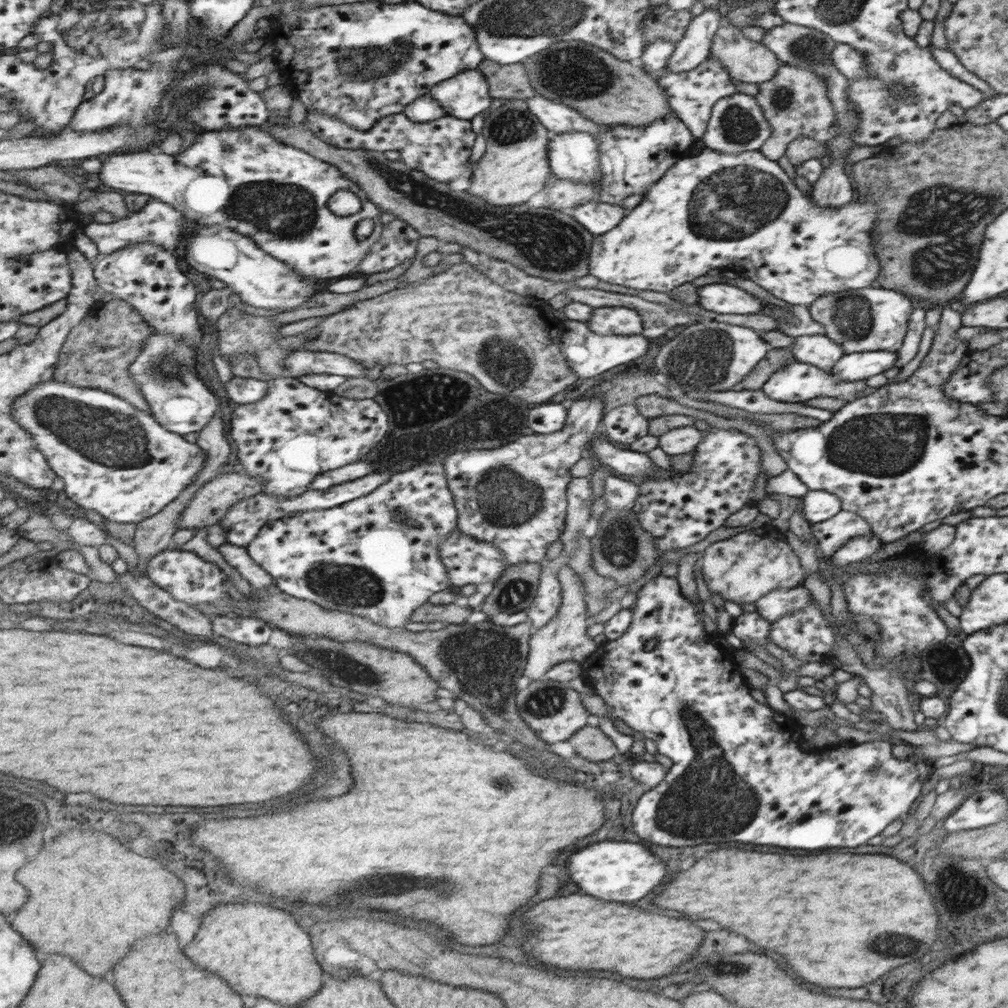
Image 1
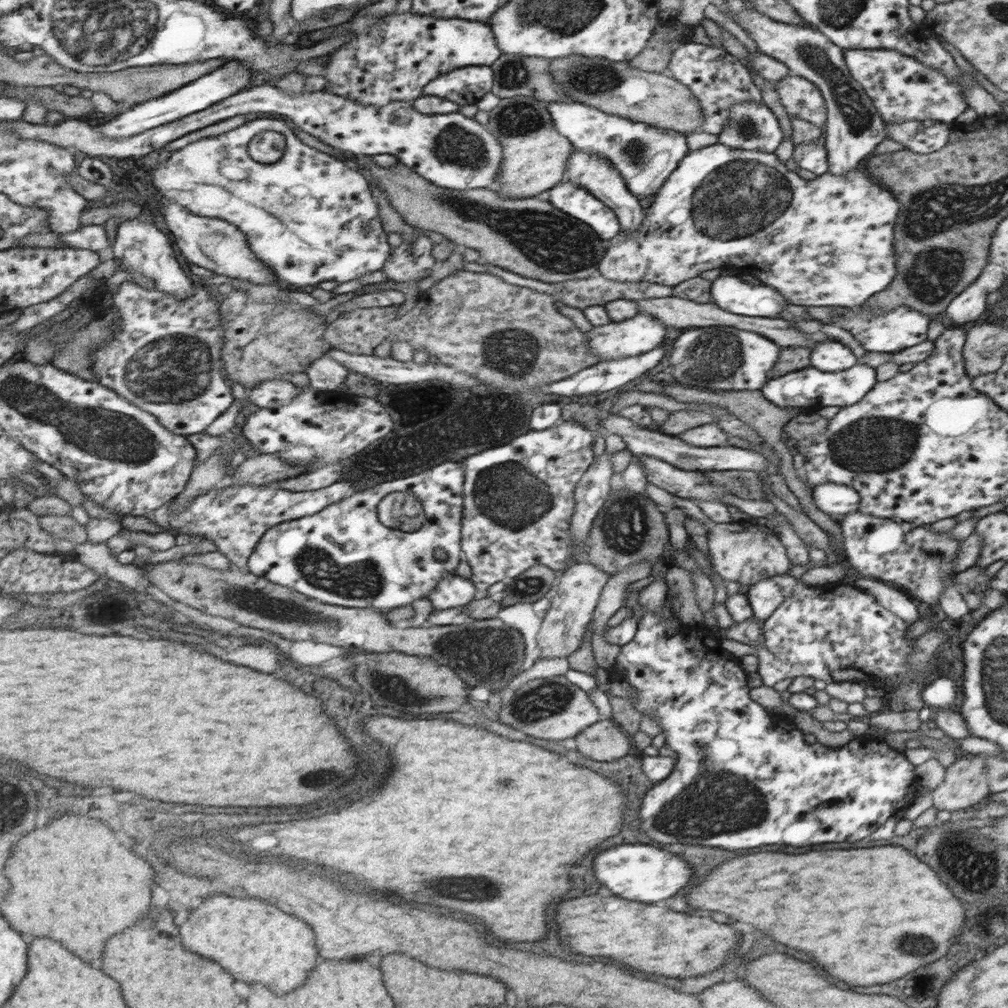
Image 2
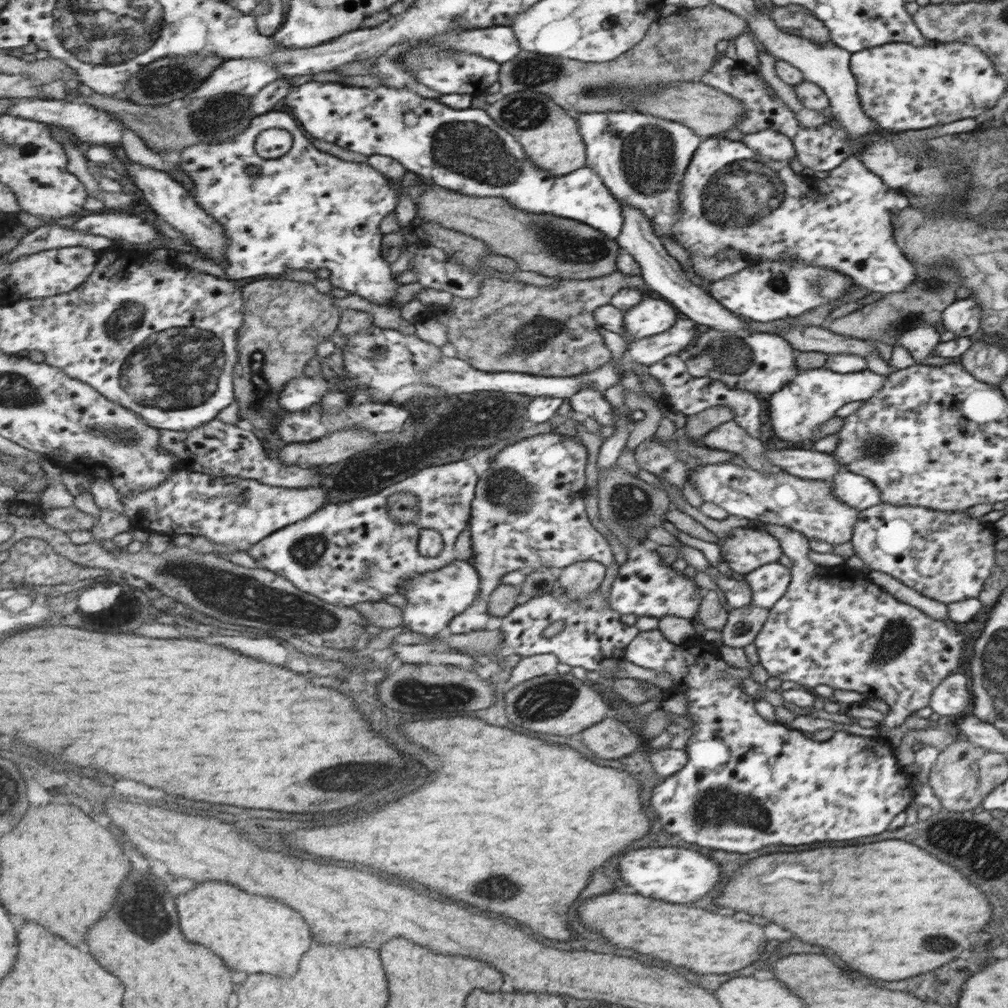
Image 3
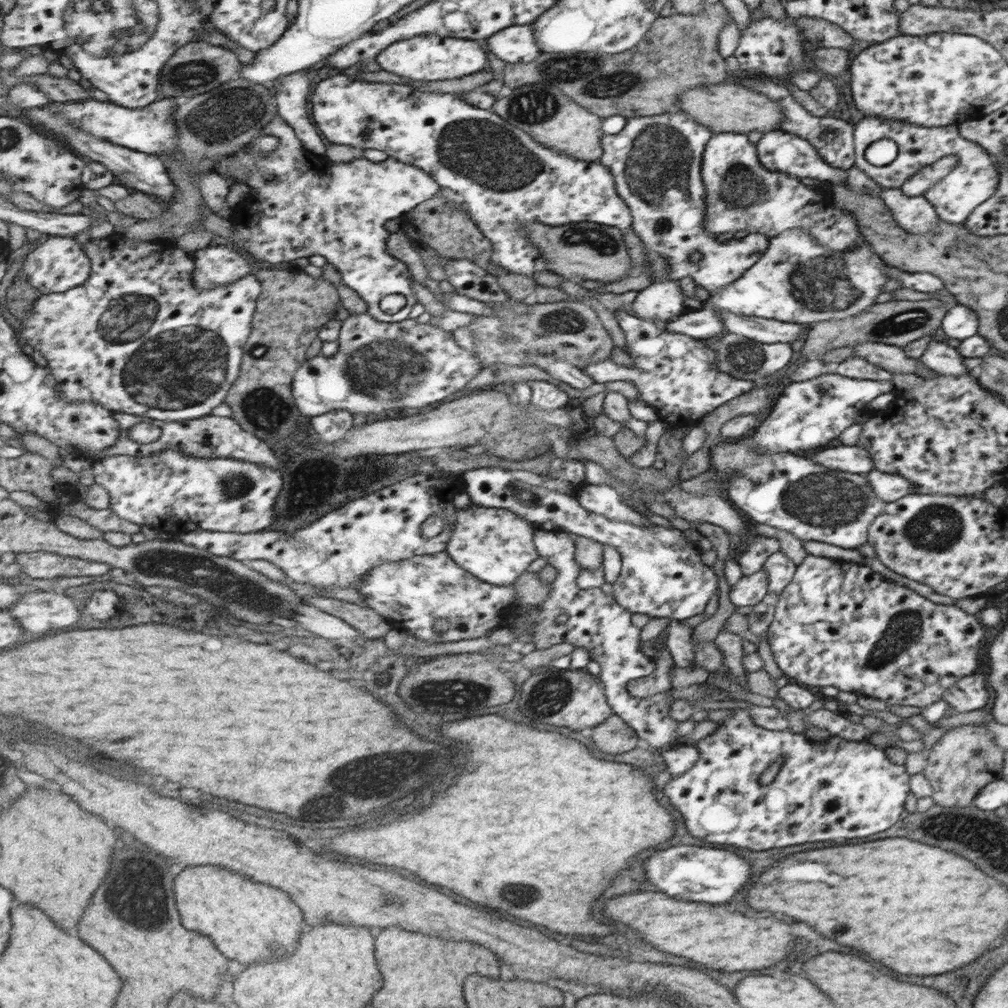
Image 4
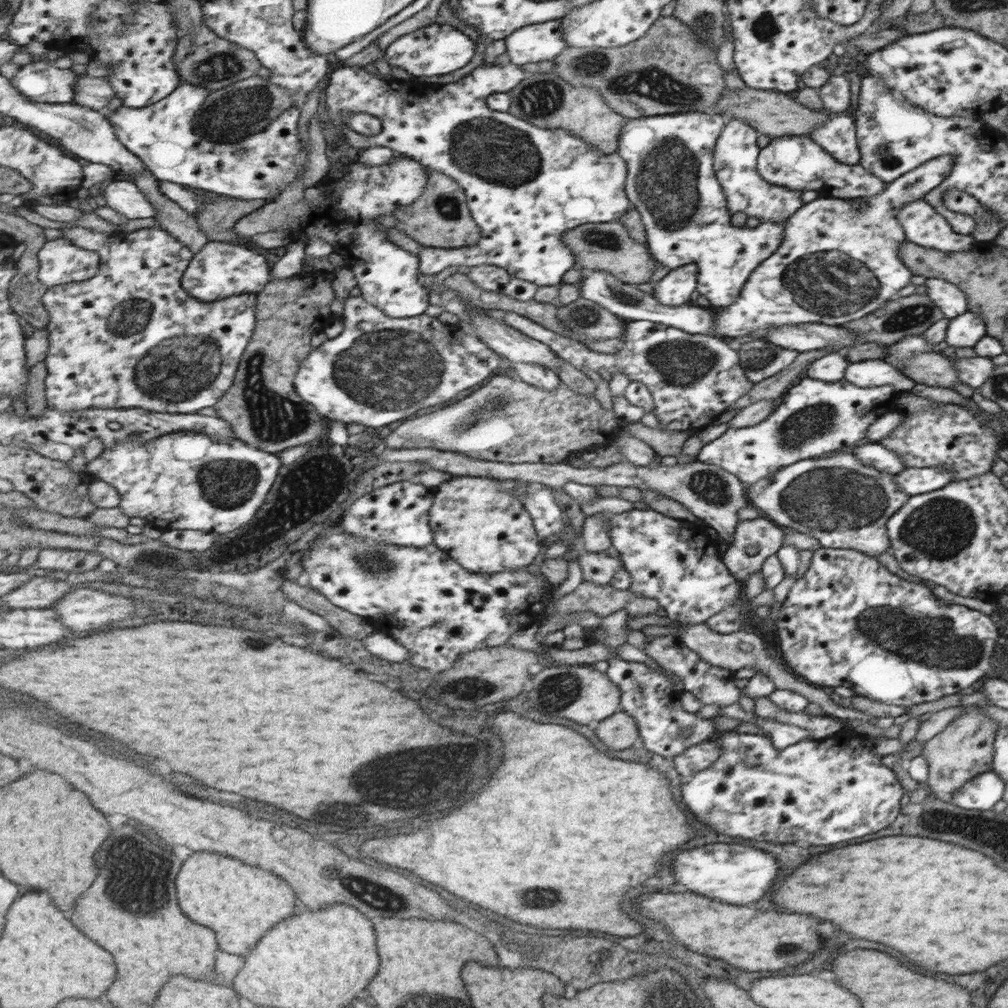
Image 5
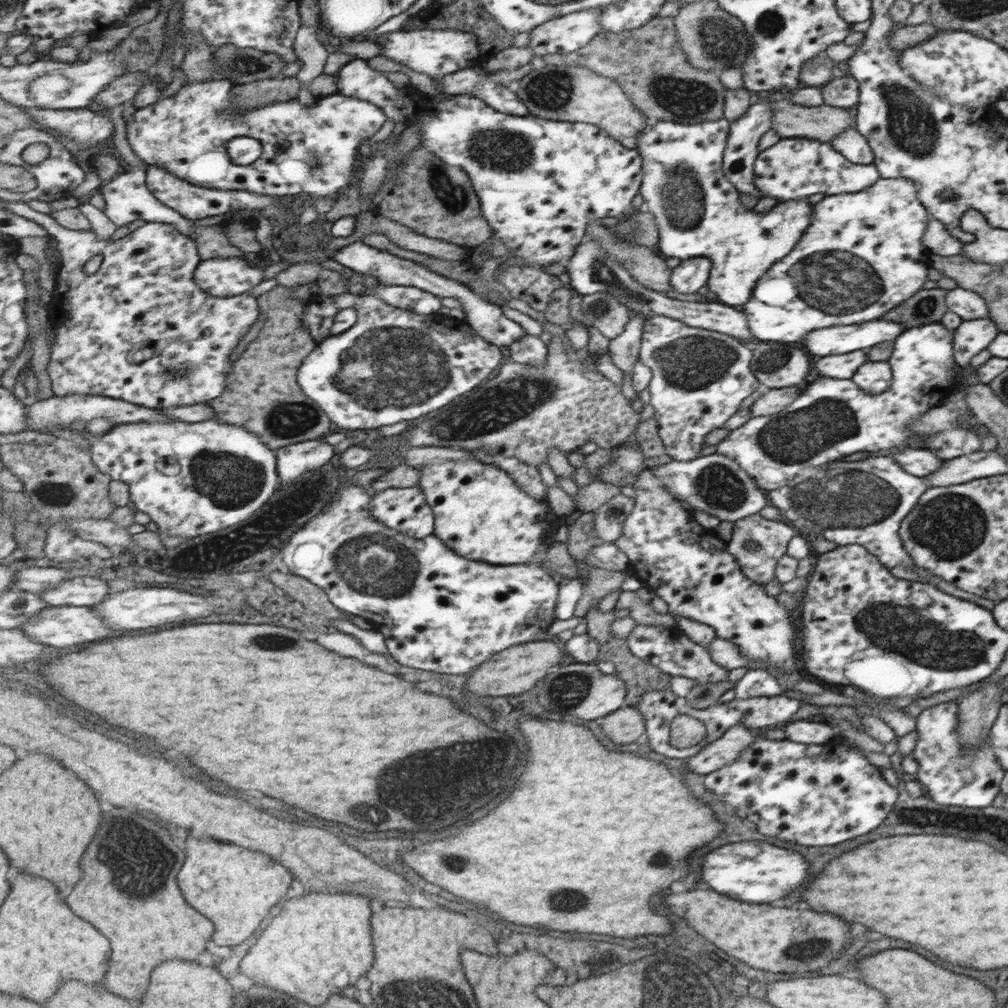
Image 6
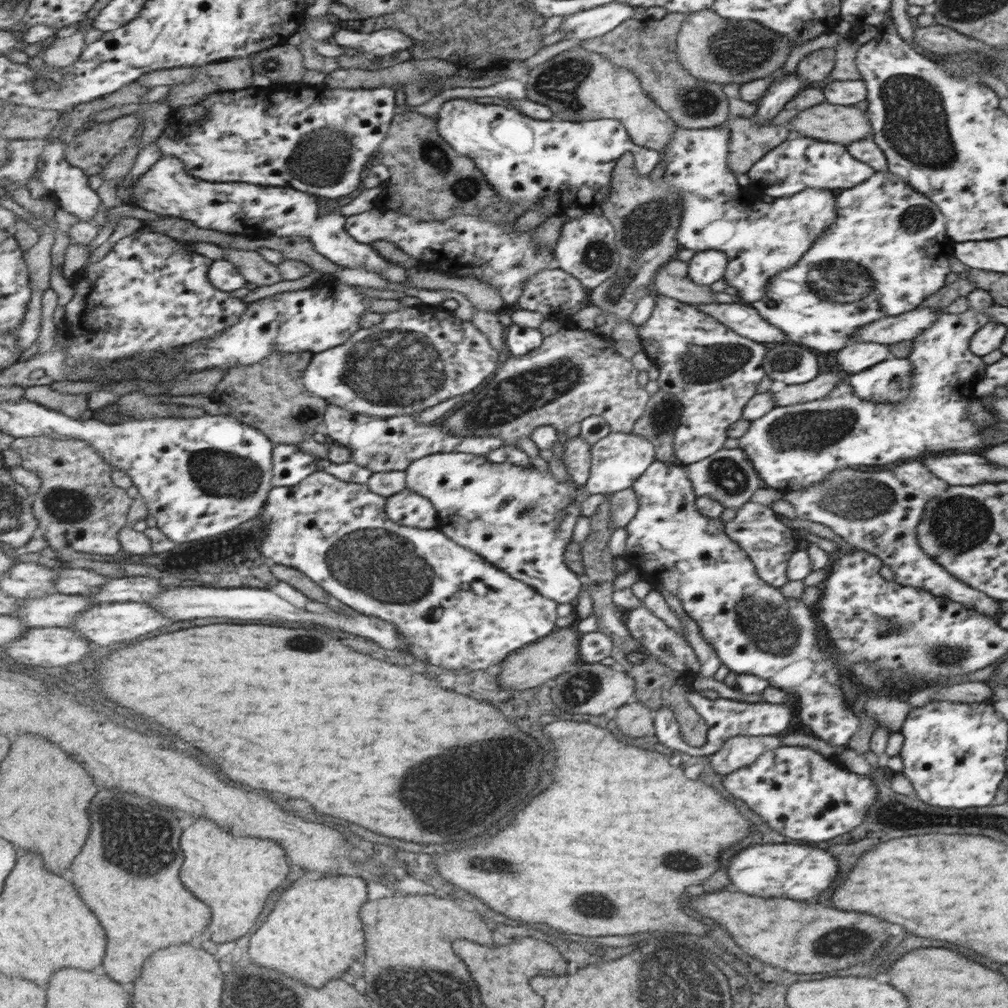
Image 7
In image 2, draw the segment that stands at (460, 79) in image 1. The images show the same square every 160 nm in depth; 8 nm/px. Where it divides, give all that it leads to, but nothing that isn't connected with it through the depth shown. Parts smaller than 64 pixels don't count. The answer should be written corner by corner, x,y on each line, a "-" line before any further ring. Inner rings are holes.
468,66
441,75
424,89
425,95
454,100
459,106
471,106
492,92
495,73
491,66

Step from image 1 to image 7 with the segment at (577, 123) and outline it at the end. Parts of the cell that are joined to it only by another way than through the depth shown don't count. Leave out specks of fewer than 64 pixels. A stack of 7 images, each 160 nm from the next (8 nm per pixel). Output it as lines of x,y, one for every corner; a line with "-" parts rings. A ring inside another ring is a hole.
711,127
704,129
677,129
667,150
663,150
665,162
664,180
667,189
673,190
680,198
681,224
676,234
681,249
700,251
719,251
728,258
724,279
727,286
737,290
736,295
742,302
755,302
761,294
767,292
769,280
781,271
788,270
804,258
817,236
831,227
837,220
838,196
826,189
805,189
794,196
773,199
769,204
762,201
748,203
741,196
741,184
728,165
729,139
732,132
729,127

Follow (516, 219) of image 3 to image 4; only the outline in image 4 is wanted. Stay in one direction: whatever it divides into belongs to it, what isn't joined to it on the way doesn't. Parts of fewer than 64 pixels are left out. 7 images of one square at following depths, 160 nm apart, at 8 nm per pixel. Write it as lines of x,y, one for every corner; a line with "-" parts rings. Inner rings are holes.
591,222
571,223
565,226
551,227
545,224
529,224
526,236
539,247
547,259
548,270
564,279
575,281
597,280
603,282
617,281
629,268
629,256
621,240
621,230

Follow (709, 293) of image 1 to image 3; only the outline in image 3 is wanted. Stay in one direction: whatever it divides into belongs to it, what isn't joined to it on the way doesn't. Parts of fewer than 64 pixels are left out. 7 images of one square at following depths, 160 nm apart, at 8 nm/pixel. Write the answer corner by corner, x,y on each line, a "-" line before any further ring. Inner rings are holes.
757,261
755,266
742,268
733,275
713,281
709,284
708,291
731,313
756,322
773,322
799,316
853,290
848,277
836,270
819,265
805,265
801,261

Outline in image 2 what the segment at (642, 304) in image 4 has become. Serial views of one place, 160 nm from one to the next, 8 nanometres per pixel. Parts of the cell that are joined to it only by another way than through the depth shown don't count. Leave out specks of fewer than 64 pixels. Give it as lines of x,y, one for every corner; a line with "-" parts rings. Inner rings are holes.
638,313
633,318
591,328
589,349
599,361
617,360
653,350
665,334
667,330
661,321

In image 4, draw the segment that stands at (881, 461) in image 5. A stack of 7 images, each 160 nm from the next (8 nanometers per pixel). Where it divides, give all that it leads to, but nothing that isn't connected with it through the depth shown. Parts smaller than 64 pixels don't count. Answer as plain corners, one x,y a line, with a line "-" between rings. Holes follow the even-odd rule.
836,444
836,446
821,448
812,455
805,458
817,462
817,465
824,465
825,468
832,468
841,472
864,475
866,472
873,470
869,453
857,445
844,446

